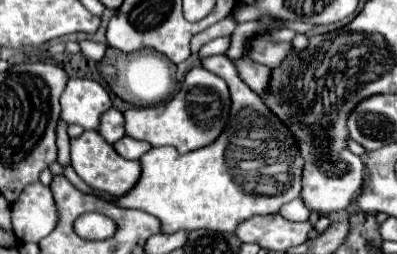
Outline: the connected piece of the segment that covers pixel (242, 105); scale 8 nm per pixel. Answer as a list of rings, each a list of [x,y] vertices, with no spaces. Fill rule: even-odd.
[[[224,54],[220,56],[210,56],[202,60],[202,66],[216,76],[224,78],[228,88],[230,88],[230,116],[228,116],[228,126],[222,130],[220,138],[216,138],[212,144],[192,150],[188,154],[178,154],[176,150],[162,146],[162,148],[152,148],[142,162],[142,176],[140,182],[128,192],[126,196],[118,198],[118,206],[124,208],[138,208],[144,210],[162,222],[162,232],[172,234],[176,230],[214,230],[214,232],[234,232],[236,226],[252,216],[258,214],[276,214],[280,212],[282,204],[294,200],[302,192],[302,170],[304,170],[304,158],[300,154],[300,148],[290,132],[290,128],[274,114],[268,110],[264,100],[252,92],[238,76],[236,66],[232,60],[228,60]]]

